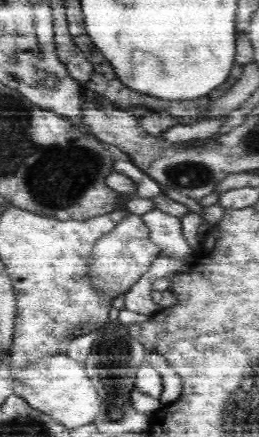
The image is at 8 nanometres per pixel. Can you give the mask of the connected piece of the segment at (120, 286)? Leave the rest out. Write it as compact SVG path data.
M132 213L131 217L117 225L112 233L96 242L91 254L90 281L103 292L103 295L119 304L131 286L148 272L152 261L159 256L160 247L150 239L148 226L140 215Z

